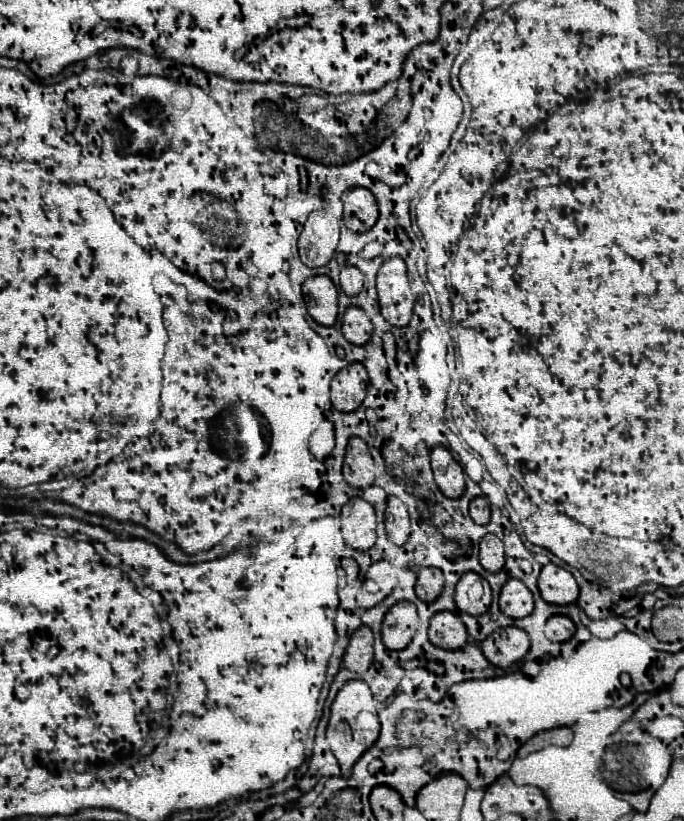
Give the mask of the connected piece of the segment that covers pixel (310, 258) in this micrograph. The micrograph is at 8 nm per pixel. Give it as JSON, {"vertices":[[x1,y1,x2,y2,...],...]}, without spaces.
{"vertices":[[317,209,309,215,299,237,299,257,311,267,329,265,339,245,339,219,329,209]]}

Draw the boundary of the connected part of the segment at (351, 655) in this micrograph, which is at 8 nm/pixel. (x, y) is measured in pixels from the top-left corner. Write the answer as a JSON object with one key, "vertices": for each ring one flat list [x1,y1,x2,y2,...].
{"vertices":[[361,625,351,635,351,641,343,655,343,663,349,671,365,673,369,669,371,661,373,661,373,633,369,627]]}

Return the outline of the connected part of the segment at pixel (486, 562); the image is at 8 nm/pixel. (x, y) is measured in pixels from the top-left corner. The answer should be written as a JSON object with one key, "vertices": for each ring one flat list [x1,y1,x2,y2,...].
{"vertices":[[485,535,479,543,479,561,487,571,499,571,503,565,503,543,495,535]]}

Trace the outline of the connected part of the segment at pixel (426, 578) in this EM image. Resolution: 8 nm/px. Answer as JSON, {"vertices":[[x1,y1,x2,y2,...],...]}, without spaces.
{"vertices":[[423,567,419,571,419,581,417,581,417,595,423,601,435,601,445,585,445,575,437,567]]}

